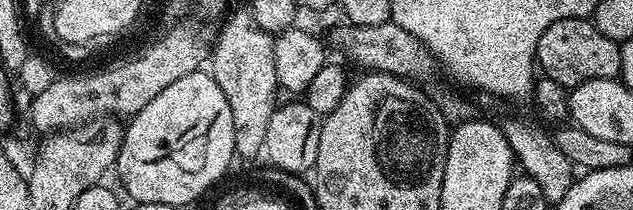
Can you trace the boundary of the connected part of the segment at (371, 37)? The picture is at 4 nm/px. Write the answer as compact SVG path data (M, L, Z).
M395 23L380 25L341 25L330 35L330 43L338 51L343 51L362 69L383 71L386 75L396 75L400 79L422 81L433 73L436 60L430 50L420 42L408 29L400 29Z

